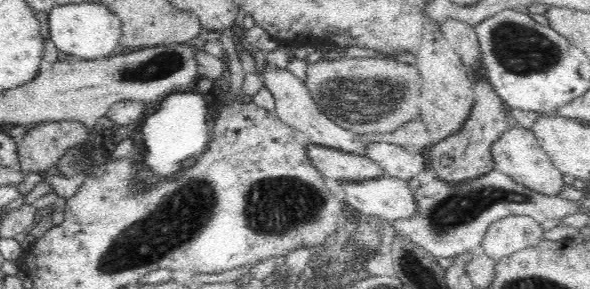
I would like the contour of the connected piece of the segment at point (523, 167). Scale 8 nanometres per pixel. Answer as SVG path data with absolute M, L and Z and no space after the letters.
M511 125L511 128L491 145L491 153L495 169L537 193L557 196L565 187L564 173L555 167L531 130Z

